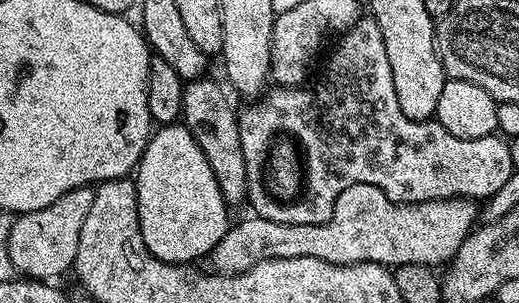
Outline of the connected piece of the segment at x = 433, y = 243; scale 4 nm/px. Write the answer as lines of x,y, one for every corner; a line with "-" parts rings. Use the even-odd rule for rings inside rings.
357,183
353,184
352,187
347,187
345,191
337,197
337,201
334,203
333,215
323,224
276,223
273,220
254,215
249,215
249,218
239,222
237,225
232,224
211,254
211,260
213,260
212,268
220,273
243,273
248,270
249,267
255,266
257,262
271,258
317,258
325,259
326,262
335,262
338,265
352,265
355,262
365,263
366,261
372,261
378,265
386,265
388,267
398,267
408,265
409,263
421,263
422,265
439,267
439,264
442,266
444,263
450,262
451,258
455,256
455,252
461,247
463,240
471,234
472,229
476,228
475,205
476,202
474,200
465,197
451,197
447,201
422,201
420,205
398,205
397,202
390,201
389,198
387,198
385,191
381,191
369,183

